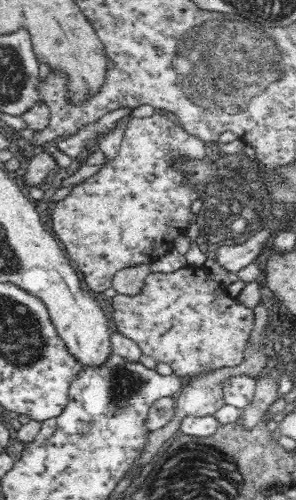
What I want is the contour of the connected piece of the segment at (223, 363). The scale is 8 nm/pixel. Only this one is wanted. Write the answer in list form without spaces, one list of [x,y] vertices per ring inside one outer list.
[[[203,267],[147,275],[141,292],[112,298],[112,318],[123,335],[139,345],[143,355],[169,364],[179,377],[241,364],[255,324],[252,309],[227,294],[226,286],[211,280]]]

